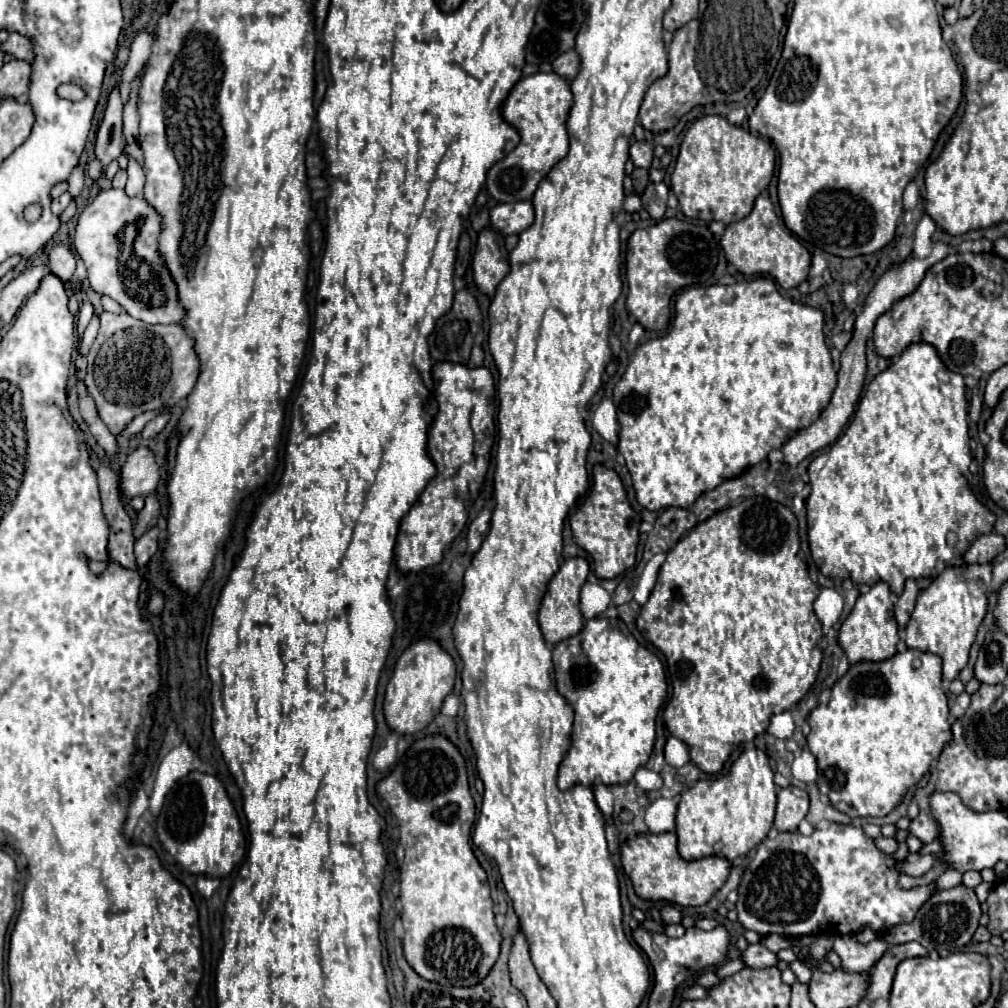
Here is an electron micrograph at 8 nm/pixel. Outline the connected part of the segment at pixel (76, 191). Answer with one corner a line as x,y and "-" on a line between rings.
78,164
74,170
72,170
72,176
68,178
68,184
70,184
70,188
68,188
68,192
70,192
70,196
76,200
76,198
80,198
80,194
82,194
82,190
84,190
84,166
82,164

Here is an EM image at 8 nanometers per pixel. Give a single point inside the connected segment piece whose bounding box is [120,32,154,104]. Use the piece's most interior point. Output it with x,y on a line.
140,50

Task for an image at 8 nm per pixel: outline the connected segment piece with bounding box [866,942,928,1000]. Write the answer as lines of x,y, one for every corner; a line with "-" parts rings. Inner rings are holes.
908,942
908,944
898,944
890,946
890,950
876,962
874,970
870,970
870,986
868,986
868,1000
876,998
888,998
892,990
892,980
896,974
896,966
914,956
928,956
928,950
918,944
918,942

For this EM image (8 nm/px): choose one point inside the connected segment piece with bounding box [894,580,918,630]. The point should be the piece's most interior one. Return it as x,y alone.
907,601

